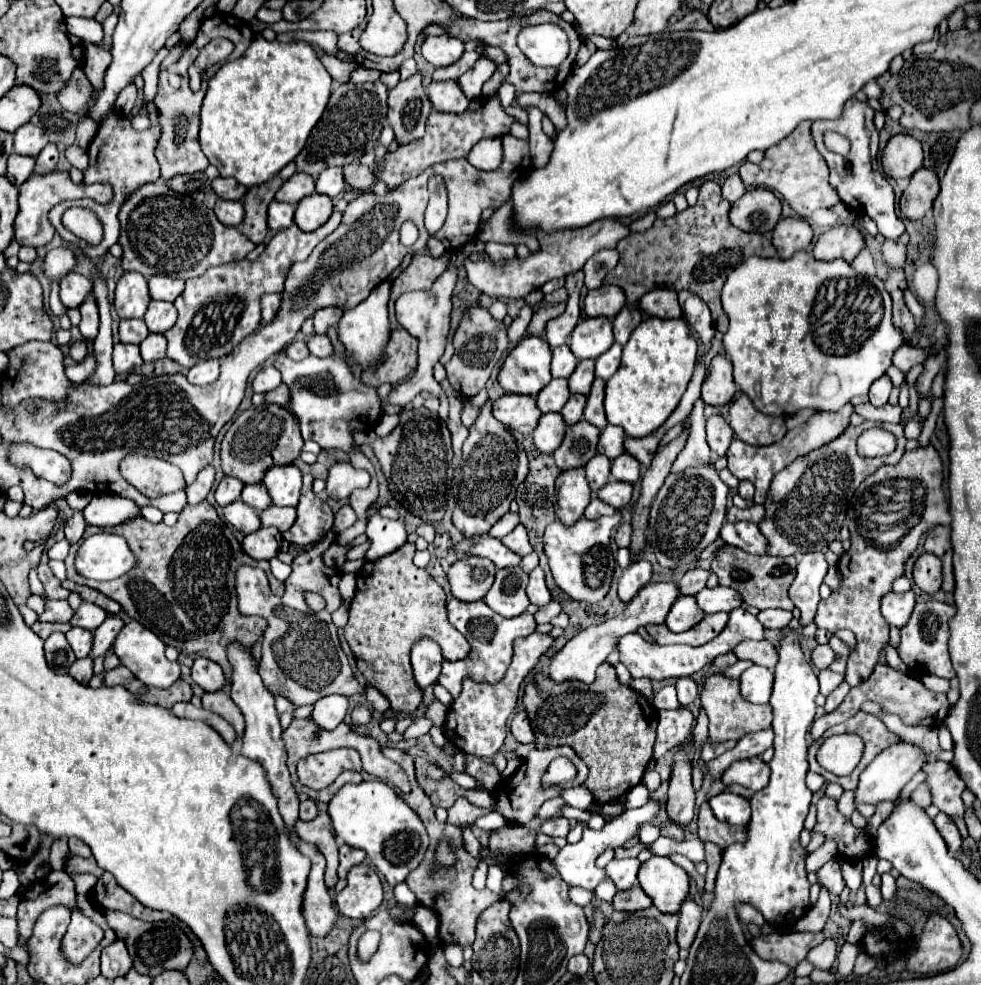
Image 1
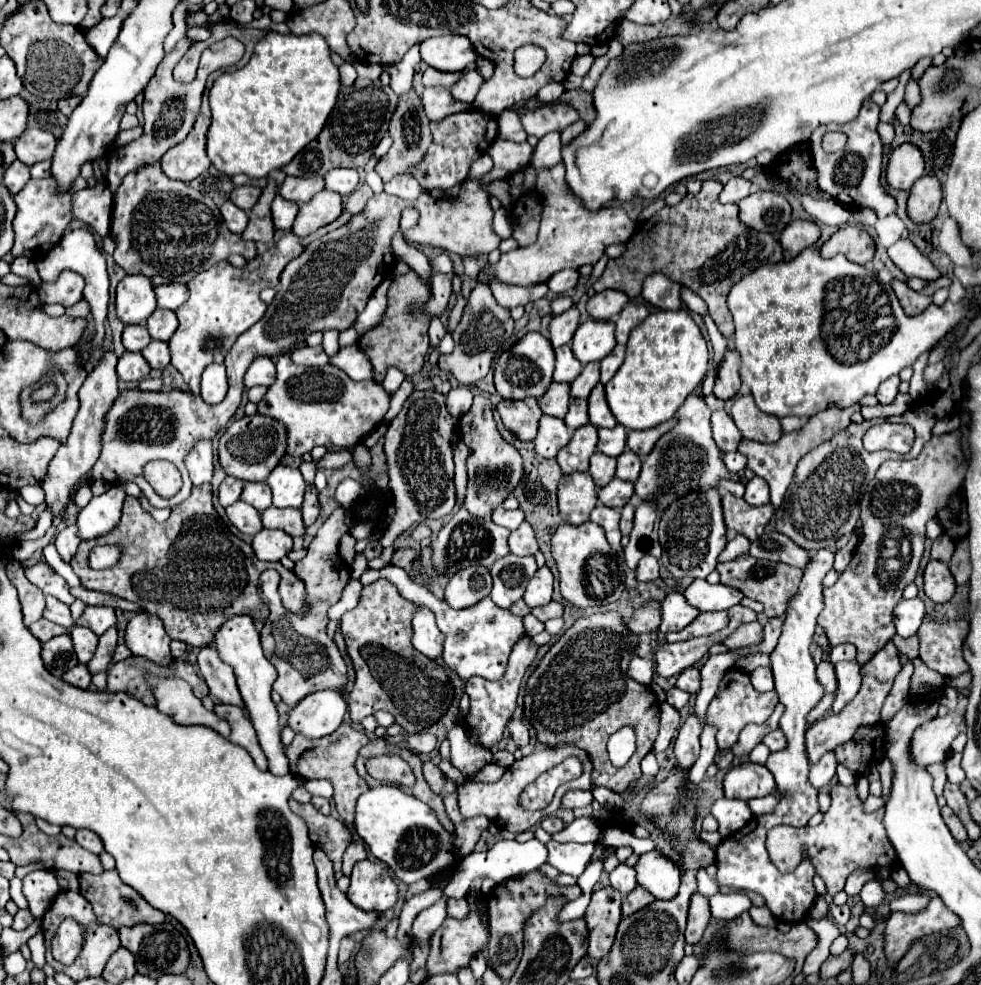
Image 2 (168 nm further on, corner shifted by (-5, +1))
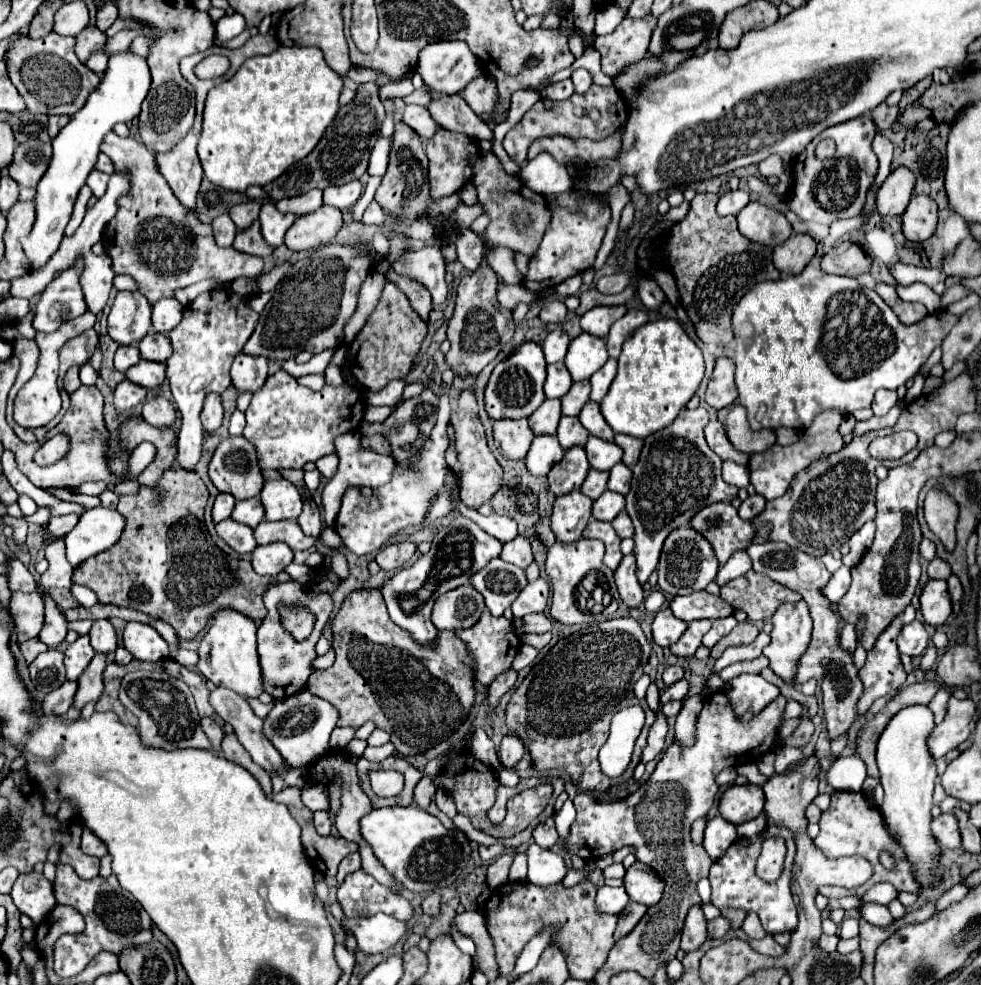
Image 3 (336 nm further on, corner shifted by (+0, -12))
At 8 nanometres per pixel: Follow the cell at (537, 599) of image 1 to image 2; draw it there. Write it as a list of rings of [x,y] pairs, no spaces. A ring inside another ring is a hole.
[[[541,567],[529,581],[523,601],[533,609],[549,603],[551,595],[553,595],[553,575],[547,567]]]

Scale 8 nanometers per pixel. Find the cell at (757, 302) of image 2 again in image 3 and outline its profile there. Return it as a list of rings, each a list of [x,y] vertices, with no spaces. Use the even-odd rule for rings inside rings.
[[[814,260],[798,276],[756,284],[756,288],[748,290],[744,300],[736,306],[732,326],[737,342],[734,363],[739,403],[748,410],[753,430],[776,430],[780,426],[802,430],[812,424],[816,414],[828,408],[838,408],[842,414],[852,414],[858,408],[870,408],[876,390],[896,390],[916,376],[932,350],[942,344],[956,320],[958,316],[942,310],[942,314],[928,314],[918,324],[904,326],[874,290],[862,288],[856,278],[826,274],[820,270],[818,260]]]

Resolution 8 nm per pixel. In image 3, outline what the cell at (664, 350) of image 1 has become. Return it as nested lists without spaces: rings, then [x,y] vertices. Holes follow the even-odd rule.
[[[658,318],[640,326],[622,346],[618,374],[602,400],[602,416],[614,432],[646,438],[672,424],[704,378],[702,350],[672,318]]]

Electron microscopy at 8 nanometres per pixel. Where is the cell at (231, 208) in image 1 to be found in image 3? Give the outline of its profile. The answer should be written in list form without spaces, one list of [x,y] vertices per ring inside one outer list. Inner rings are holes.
[[[222,214],[218,216],[216,220],[212,220],[212,230],[214,230],[214,238],[216,238],[216,244],[218,246],[232,246],[234,238],[236,238],[236,224],[232,224],[230,216],[228,214]]]

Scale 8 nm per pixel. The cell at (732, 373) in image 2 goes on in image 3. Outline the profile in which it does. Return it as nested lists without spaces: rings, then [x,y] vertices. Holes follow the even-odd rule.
[[[718,358],[714,372],[708,380],[706,388],[706,402],[720,410],[730,404],[734,404],[738,398],[736,386],[734,386],[734,362],[730,358]]]

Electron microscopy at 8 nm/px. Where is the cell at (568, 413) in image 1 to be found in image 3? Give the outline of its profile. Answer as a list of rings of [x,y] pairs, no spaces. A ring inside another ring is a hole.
[[[562,416],[560,424],[558,424],[558,442],[564,450],[572,448],[572,446],[584,446],[588,440],[588,430],[582,428],[578,418],[570,418],[570,416]]]

